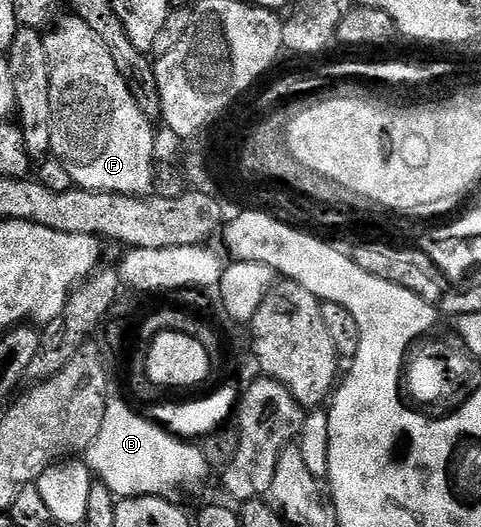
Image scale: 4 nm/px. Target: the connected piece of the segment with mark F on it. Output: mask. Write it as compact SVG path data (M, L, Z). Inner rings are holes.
M75 16L67 17L61 17L55 23L54 28L49 29L44 34L46 56L50 64L50 116L52 117L52 127L50 128L51 157L56 158L65 166L66 171L72 177L73 183L81 190L101 190L102 192L110 192L111 194L131 194L133 196L147 195L151 191L148 189L152 186L152 161L156 158L156 134L152 131L151 124L148 123L151 122L149 115L142 112L142 108L134 100L134 96L130 92L128 81L120 75L118 68L114 68L114 56L110 56L106 44L102 44L102 40L98 40L98 36L94 36L94 32L90 32L88 25L80 18Z

